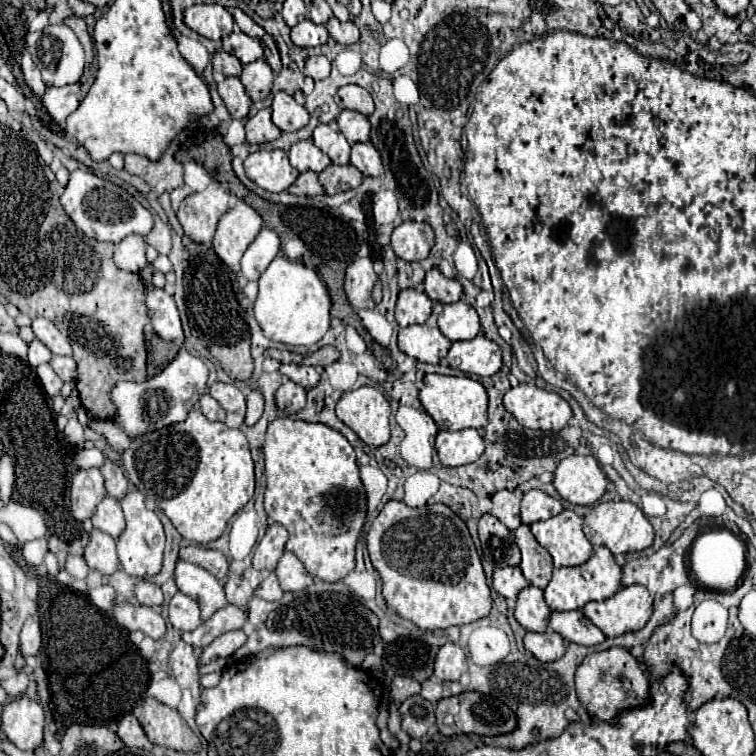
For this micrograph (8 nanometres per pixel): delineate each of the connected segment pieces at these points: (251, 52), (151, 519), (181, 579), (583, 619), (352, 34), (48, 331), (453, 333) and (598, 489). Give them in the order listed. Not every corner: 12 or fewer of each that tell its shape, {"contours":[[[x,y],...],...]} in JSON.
{"contours":[[[241,30],[223,38],[223,50],[243,64],[263,58],[259,40]],[[143,494],[121,500],[127,528],[117,540],[129,576],[159,574],[165,532]],[[179,560],[175,582],[197,598],[203,620],[227,604],[223,586],[197,564]],[[581,610],[553,612],[549,626],[567,642],[595,646],[605,634]],[[329,18],[327,30],[339,44],[359,40],[353,22]],[[47,318],[33,332],[55,356],[71,356],[69,340]],[[465,302],[433,304],[437,328],[451,340],[471,340],[481,324]],[[569,456],[553,486],[563,500],[591,506],[607,476],[593,456]]]}

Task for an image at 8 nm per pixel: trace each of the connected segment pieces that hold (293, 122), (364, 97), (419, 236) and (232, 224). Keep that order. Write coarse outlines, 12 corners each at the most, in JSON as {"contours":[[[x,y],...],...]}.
{"contours":[[[287,92],[275,94],[273,122],[283,132],[309,124],[309,112]],[[347,84],[339,88],[341,108],[369,116],[375,106],[371,94]],[[403,222],[391,248],[407,262],[429,256],[435,244],[425,222]],[[243,200],[217,222],[213,248],[233,272],[261,226]]]}

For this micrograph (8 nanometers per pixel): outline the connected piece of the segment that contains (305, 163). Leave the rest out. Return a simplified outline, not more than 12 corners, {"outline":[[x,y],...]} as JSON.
{"outline":[[313,140],[295,142],[289,150],[299,172],[321,172],[331,164]]}

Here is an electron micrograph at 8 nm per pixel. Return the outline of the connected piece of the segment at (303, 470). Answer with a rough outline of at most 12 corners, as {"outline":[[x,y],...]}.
{"outline":[[267,426],[265,512],[305,570],[355,568],[365,486],[347,438]]}

